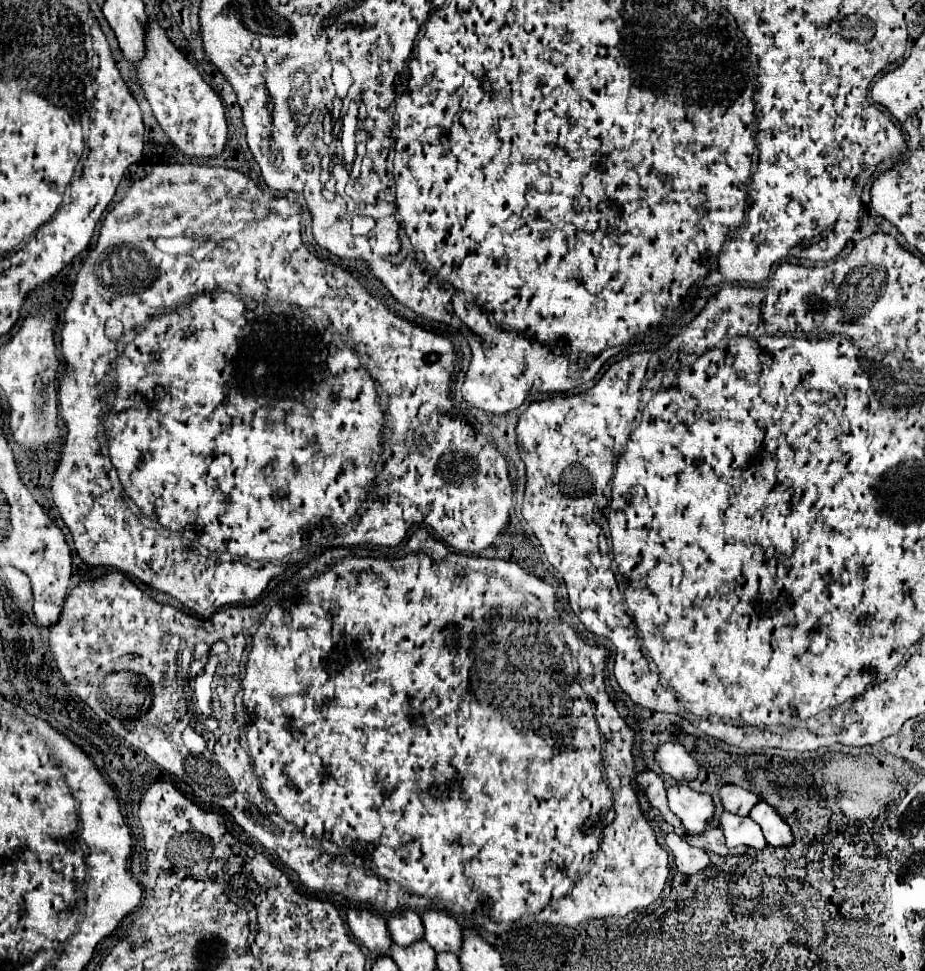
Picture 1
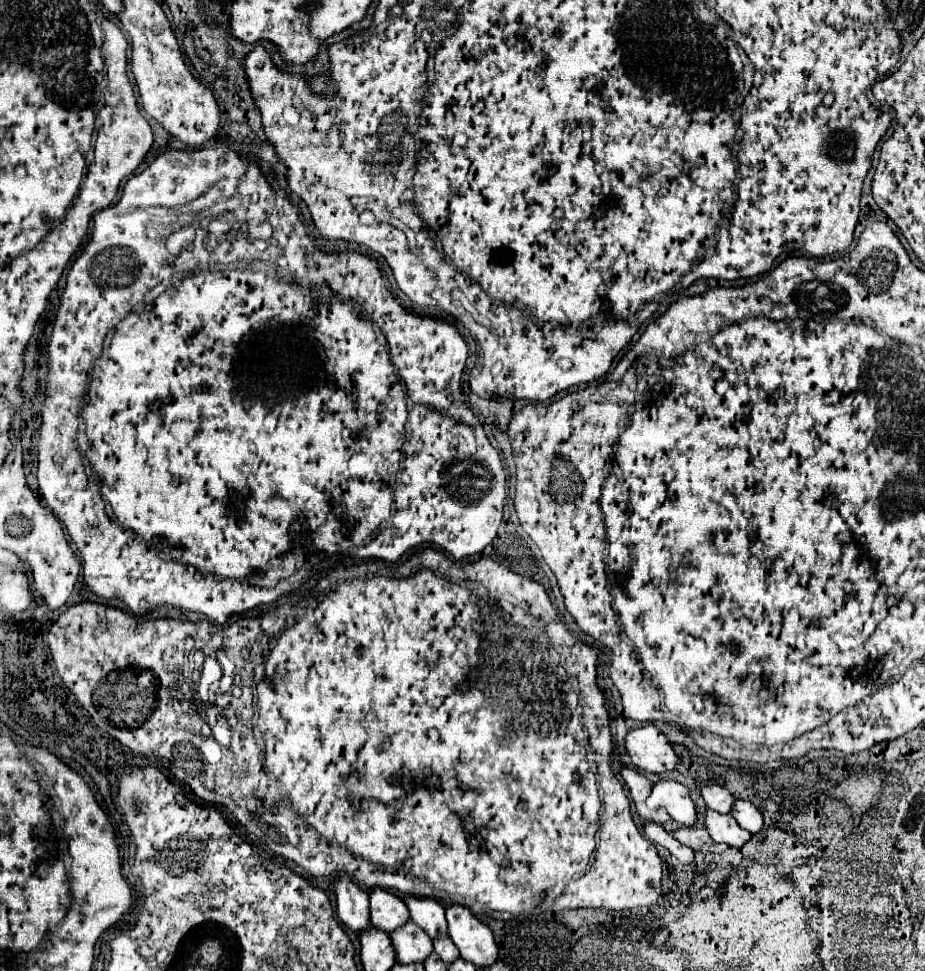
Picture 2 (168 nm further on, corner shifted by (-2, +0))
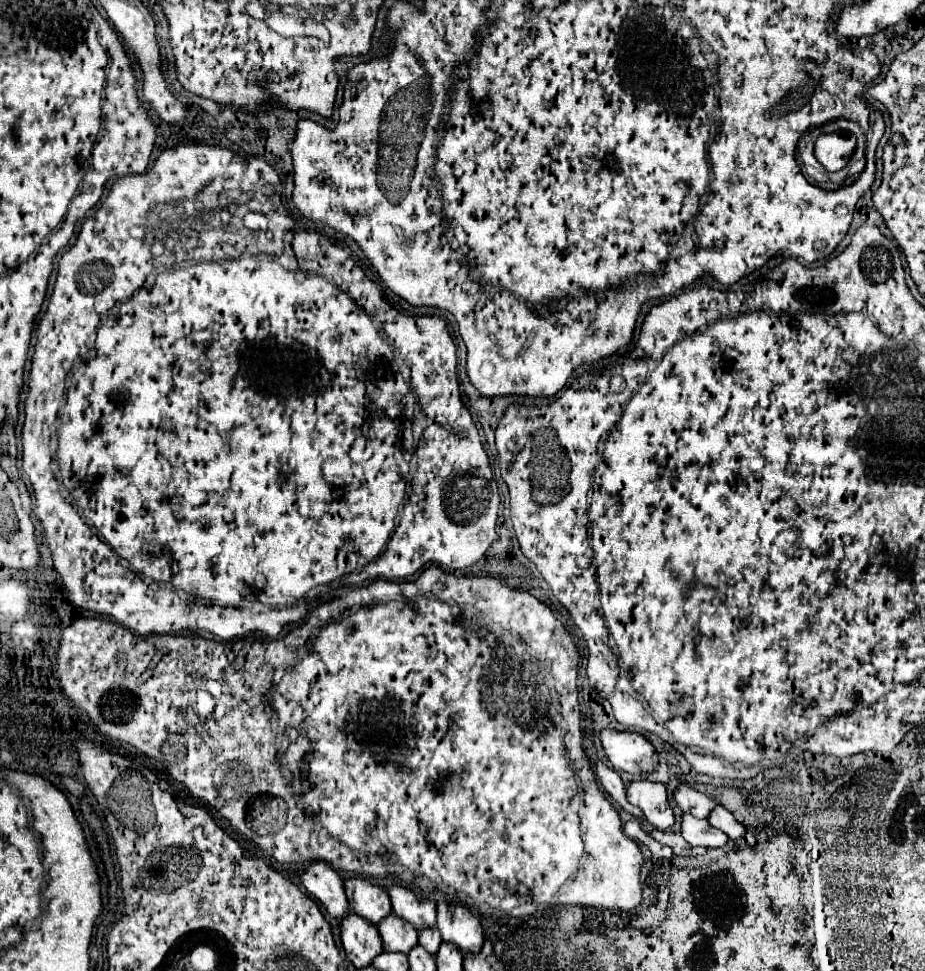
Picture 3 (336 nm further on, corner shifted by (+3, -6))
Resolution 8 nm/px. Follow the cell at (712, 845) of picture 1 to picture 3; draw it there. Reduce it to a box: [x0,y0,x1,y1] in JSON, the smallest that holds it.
[650,829,690,855]

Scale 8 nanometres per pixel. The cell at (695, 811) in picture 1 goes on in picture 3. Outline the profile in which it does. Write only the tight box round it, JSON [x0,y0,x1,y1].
[626,779,674,831]

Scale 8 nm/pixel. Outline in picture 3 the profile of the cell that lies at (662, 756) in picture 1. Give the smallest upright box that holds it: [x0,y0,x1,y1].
[600,727,658,777]

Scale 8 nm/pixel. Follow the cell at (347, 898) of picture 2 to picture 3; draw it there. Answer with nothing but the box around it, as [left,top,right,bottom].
[300,863,350,919]

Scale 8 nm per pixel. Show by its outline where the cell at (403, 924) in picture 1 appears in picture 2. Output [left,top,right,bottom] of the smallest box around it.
[369,889,411,933]

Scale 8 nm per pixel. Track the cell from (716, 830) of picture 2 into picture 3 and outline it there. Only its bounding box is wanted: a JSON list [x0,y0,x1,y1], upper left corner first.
[680,815,728,847]

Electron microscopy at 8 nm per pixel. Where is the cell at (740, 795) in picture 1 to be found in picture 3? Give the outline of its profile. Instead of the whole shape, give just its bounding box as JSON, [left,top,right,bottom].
[672,785,716,819]

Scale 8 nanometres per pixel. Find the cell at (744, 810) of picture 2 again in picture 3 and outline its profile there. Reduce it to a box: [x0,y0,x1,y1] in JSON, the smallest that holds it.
[708,805,746,839]

